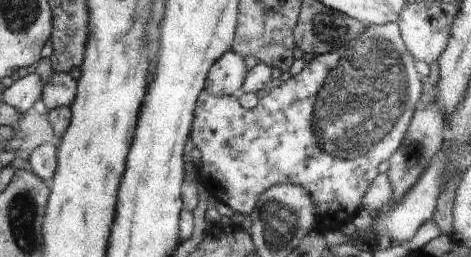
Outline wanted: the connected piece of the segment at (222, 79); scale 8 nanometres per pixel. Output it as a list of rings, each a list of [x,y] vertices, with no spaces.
[[[232,50],[225,52],[212,65],[203,90],[217,97],[238,95],[247,73],[244,59]]]

